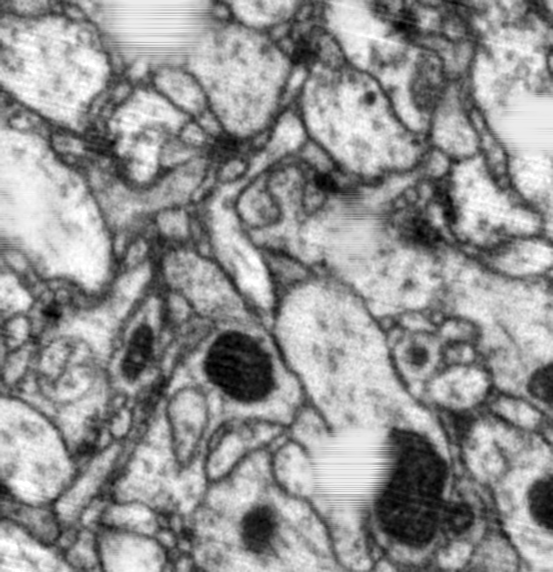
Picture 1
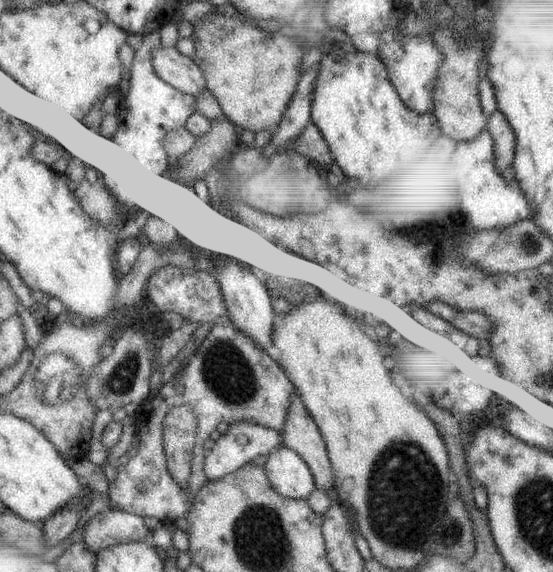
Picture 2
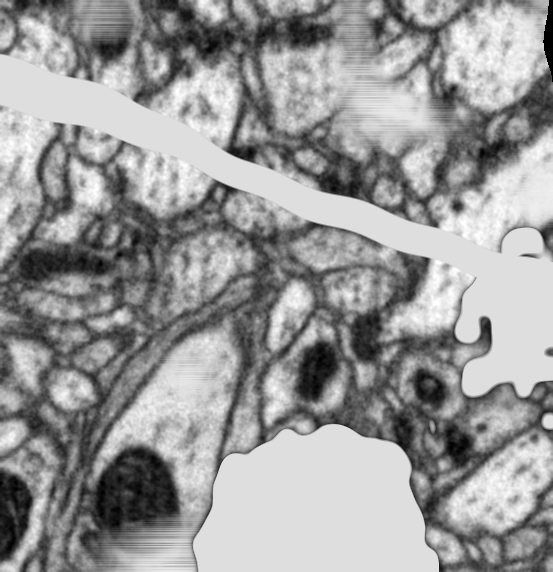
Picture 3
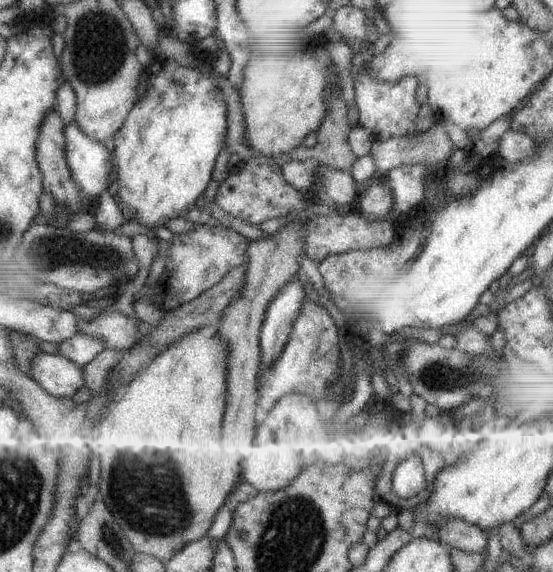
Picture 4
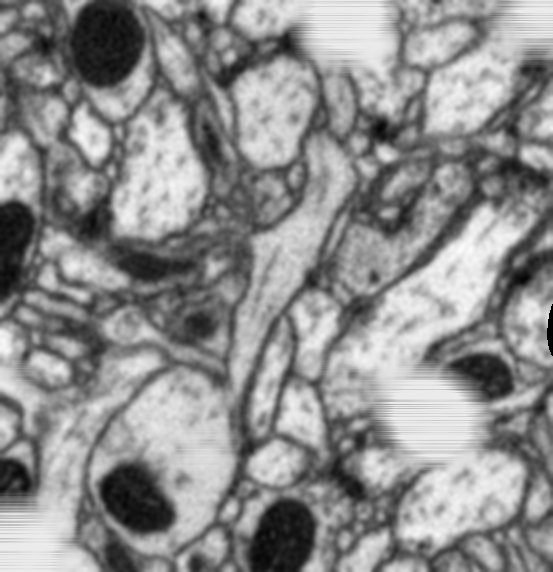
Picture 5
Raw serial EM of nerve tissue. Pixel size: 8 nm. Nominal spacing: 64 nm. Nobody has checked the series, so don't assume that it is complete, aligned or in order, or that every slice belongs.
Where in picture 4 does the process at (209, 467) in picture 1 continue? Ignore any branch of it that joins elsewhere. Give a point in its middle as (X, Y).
(295, 427)

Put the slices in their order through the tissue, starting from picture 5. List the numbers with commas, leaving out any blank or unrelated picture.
5, 4, 3, 2, 1

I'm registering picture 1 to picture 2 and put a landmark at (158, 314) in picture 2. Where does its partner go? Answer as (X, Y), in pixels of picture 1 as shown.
(166, 302)

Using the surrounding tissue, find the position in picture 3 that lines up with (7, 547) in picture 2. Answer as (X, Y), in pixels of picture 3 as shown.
(532, 556)

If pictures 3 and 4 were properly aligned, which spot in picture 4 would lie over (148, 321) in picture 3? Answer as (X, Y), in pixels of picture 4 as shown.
(143, 313)

